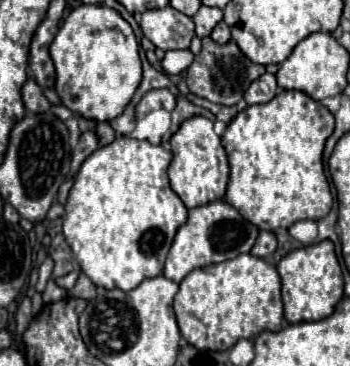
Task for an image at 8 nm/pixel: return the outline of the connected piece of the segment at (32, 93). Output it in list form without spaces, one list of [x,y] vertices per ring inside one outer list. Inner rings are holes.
[[[27,78],[27,82],[21,88],[21,96],[23,96],[23,104],[29,112],[39,114],[39,112],[47,112],[51,108],[49,100],[43,96],[41,88],[37,86],[37,82],[33,78]]]

